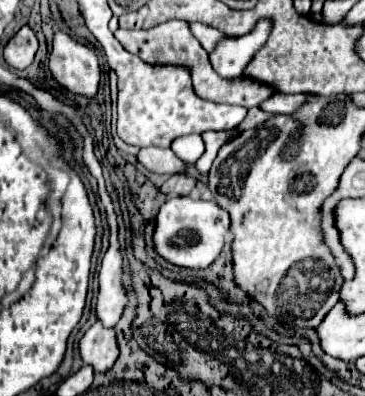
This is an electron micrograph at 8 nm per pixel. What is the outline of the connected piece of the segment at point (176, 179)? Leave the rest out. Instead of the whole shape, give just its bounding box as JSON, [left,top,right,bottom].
[161,173,197,195]

